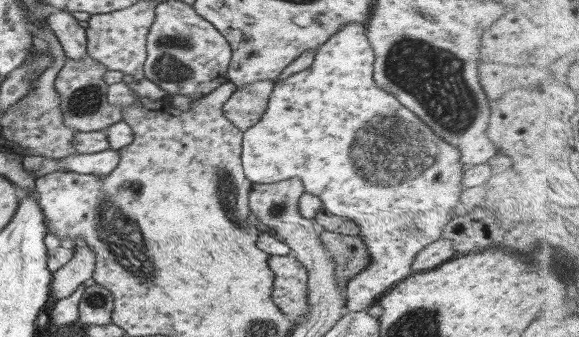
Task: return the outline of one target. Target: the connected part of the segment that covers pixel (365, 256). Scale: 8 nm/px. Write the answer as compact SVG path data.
M320 230L320 239L336 263L334 275L338 279L338 287L345 290L348 281L368 267L370 263L368 248L359 235L342 235Z

